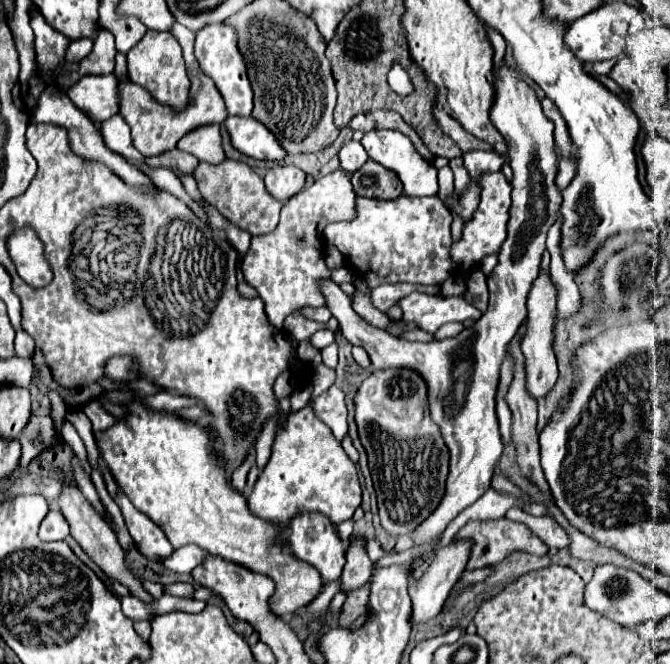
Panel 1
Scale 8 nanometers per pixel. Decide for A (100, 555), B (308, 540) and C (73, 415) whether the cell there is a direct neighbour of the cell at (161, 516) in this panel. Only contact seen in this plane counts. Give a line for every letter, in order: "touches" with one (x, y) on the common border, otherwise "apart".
A: apart
B: touches (305, 563)
C: touches (97, 445)

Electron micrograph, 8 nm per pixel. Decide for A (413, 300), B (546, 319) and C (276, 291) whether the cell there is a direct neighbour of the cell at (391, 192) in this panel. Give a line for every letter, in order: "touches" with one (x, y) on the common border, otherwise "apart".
A: apart
B: apart
C: touches (352, 185)

